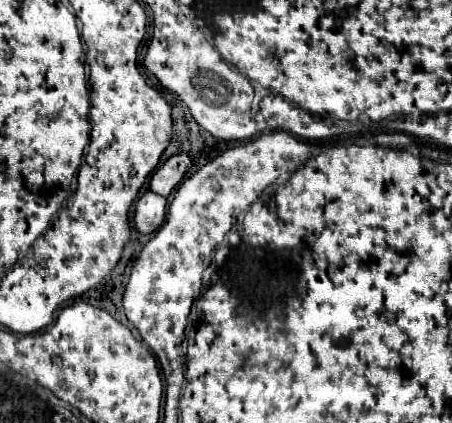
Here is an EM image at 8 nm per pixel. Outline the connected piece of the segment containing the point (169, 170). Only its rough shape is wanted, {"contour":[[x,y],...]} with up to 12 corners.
{"contour":[[187,154],[171,156],[149,182],[149,190],[169,196],[191,168]]}

